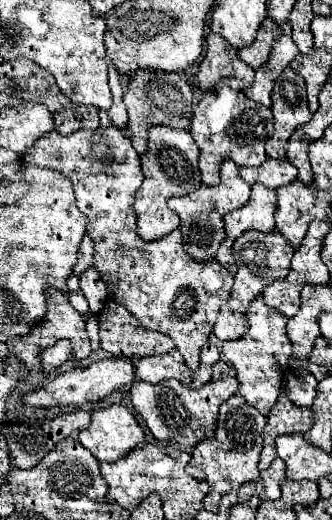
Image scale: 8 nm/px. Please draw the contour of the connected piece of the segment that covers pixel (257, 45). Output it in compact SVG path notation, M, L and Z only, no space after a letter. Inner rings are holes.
M266 16L264 24L260 26L260 30L256 34L256 40L252 44L248 44L248 48L240 48L238 56L246 64L250 64L252 68L260 68L268 60L268 54L270 54L274 38L278 35L291 35L291 33L292 28L288 22L272 24L272 20L268 20L268 16Z

